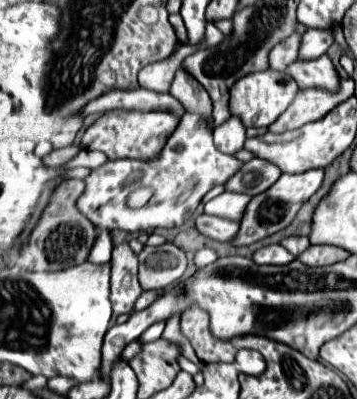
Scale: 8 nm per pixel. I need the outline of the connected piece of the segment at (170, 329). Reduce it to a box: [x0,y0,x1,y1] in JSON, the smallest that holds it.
[161,316,204,369]

